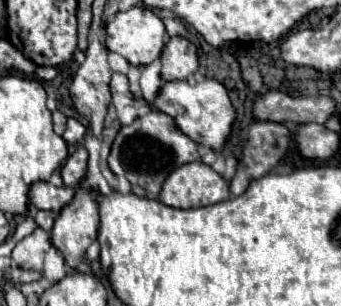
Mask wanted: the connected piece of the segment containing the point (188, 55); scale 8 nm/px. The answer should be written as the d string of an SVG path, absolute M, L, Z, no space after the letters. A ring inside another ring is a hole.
M180 35L170 37L170 41L166 43L166 47L160 55L160 63L162 63L160 73L162 73L164 81L186 79L188 75L192 75L198 69L196 45Z

